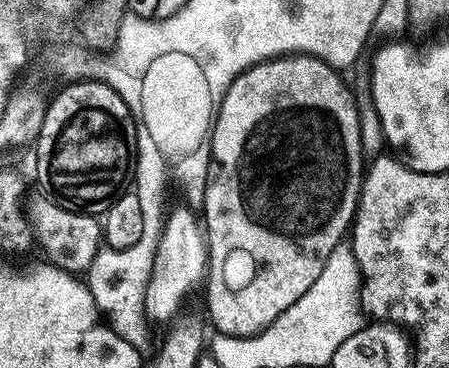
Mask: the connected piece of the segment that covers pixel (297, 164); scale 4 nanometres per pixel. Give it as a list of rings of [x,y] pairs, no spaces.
[[[286,55],[286,56],[284,56],[284,57],[279,57],[279,58],[276,58],[276,59],[274,59],[274,60],[272,60],[272,61],[264,61],[264,62],[263,62],[263,63],[259,63],[259,64],[258,64],[258,65],[253,65],[253,66],[251,66],[251,68],[249,68],[249,69],[248,69],[248,70],[247,70],[247,71],[243,71],[243,72],[242,72],[242,73],[241,73],[241,74],[240,74],[240,75],[238,75],[238,77],[236,77],[236,79],[235,79],[235,80],[234,80],[234,81],[232,81],[232,82],[231,82],[231,84],[230,84],[230,85],[229,85],[229,89],[228,89],[228,91],[226,91],[226,92],[225,92],[225,97],[224,97],[224,98],[223,98],[223,100],[221,100],[221,104],[220,104],[220,105],[218,105],[218,106],[217,106],[217,119],[216,119],[216,121],[214,121],[214,122],[213,122],[213,135],[212,135],[212,138],[211,138],[211,160],[210,160],[210,163],[209,163],[209,177],[208,177],[208,179],[206,179],[206,181],[205,181],[205,200],[204,200],[204,202],[203,202],[203,210],[204,210],[204,209],[205,209],[205,217],[204,217],[204,213],[203,213],[203,225],[204,225],[204,228],[205,228],[205,229],[206,229],[206,230],[207,230],[207,248],[208,248],[208,251],[209,251],[209,264],[208,264],[208,268],[209,268],[209,269],[210,269],[210,270],[212,270],[212,272],[213,272],[213,269],[214,269],[214,271],[215,271],[215,272],[217,272],[217,281],[218,281],[218,283],[219,283],[219,284],[221,284],[221,285],[209,285],[209,286],[207,286],[207,287],[206,287],[206,289],[205,289],[205,301],[206,301],[206,303],[207,303],[207,304],[209,304],[209,317],[210,317],[210,318],[209,318],[209,317],[208,317],[208,320],[209,320],[209,321],[210,321],[210,322],[211,322],[211,325],[212,325],[212,321],[211,321],[211,320],[213,320],[213,325],[214,325],[214,327],[215,327],[215,328],[217,328],[217,330],[216,330],[216,332],[217,332],[217,333],[218,333],[218,334],[221,334],[221,335],[224,335],[224,336],[226,336],[226,337],[256,337],[256,336],[257,336],[257,334],[259,334],[259,333],[262,333],[262,331],[263,331],[263,330],[265,330],[265,328],[267,328],[267,327],[268,327],[268,326],[269,326],[269,325],[270,325],[270,324],[271,324],[271,323],[275,323],[275,319],[279,319],[279,315],[283,315],[283,314],[284,314],[284,313],[285,313],[285,312],[286,312],[286,311],[287,311],[287,307],[291,307],[291,303],[295,303],[295,302],[296,302],[296,301],[298,301],[298,299],[299,299],[299,298],[301,298],[301,296],[302,296],[302,295],[307,295],[307,290],[309,290],[309,289],[310,289],[310,288],[311,288],[311,283],[315,283],[315,279],[319,279],[319,275],[320,275],[320,273],[322,273],[322,271],[323,271],[323,263],[327,263],[327,259],[328,259],[328,258],[329,258],[329,256],[330,256],[330,255],[331,255],[331,251],[335,251],[335,247],[336,247],[336,246],[337,246],[337,245],[339,245],[339,244],[342,244],[342,241],[343,241],[343,238],[344,238],[344,237],[341,237],[341,236],[343,236],[343,235],[344,235],[344,233],[345,233],[345,236],[346,236],[346,234],[348,234],[348,233],[349,233],[349,232],[350,232],[350,229],[351,229],[351,226],[352,226],[352,224],[353,224],[353,222],[354,222],[354,220],[355,220],[355,214],[356,214],[356,212],[357,212],[357,201],[358,201],[358,199],[360,199],[360,197],[361,197],[361,182],[362,182],[362,180],[363,180],[363,161],[362,161],[362,165],[361,165],[361,160],[363,160],[363,154],[362,154],[362,152],[361,152],[361,145],[360,145],[360,123],[359,123],[359,115],[358,115],[358,114],[357,114],[357,103],[356,103],[356,99],[355,99],[355,97],[354,97],[354,90],[353,90],[353,89],[352,89],[352,88],[350,88],[350,86],[349,86],[349,85],[348,85],[348,87],[347,87],[347,86],[345,86],[345,81],[344,81],[344,79],[343,79],[343,78],[341,78],[341,77],[340,77],[340,75],[339,75],[339,74],[337,74],[337,73],[340,73],[340,72],[338,72],[338,70],[337,70],[337,69],[336,69],[336,68],[334,68],[334,66],[332,66],[332,65],[328,65],[328,63],[327,63],[327,62],[326,62],[326,61],[320,61],[320,60],[319,60],[319,59],[318,59],[318,57],[306,57],[306,56],[304,56],[304,55]]]

